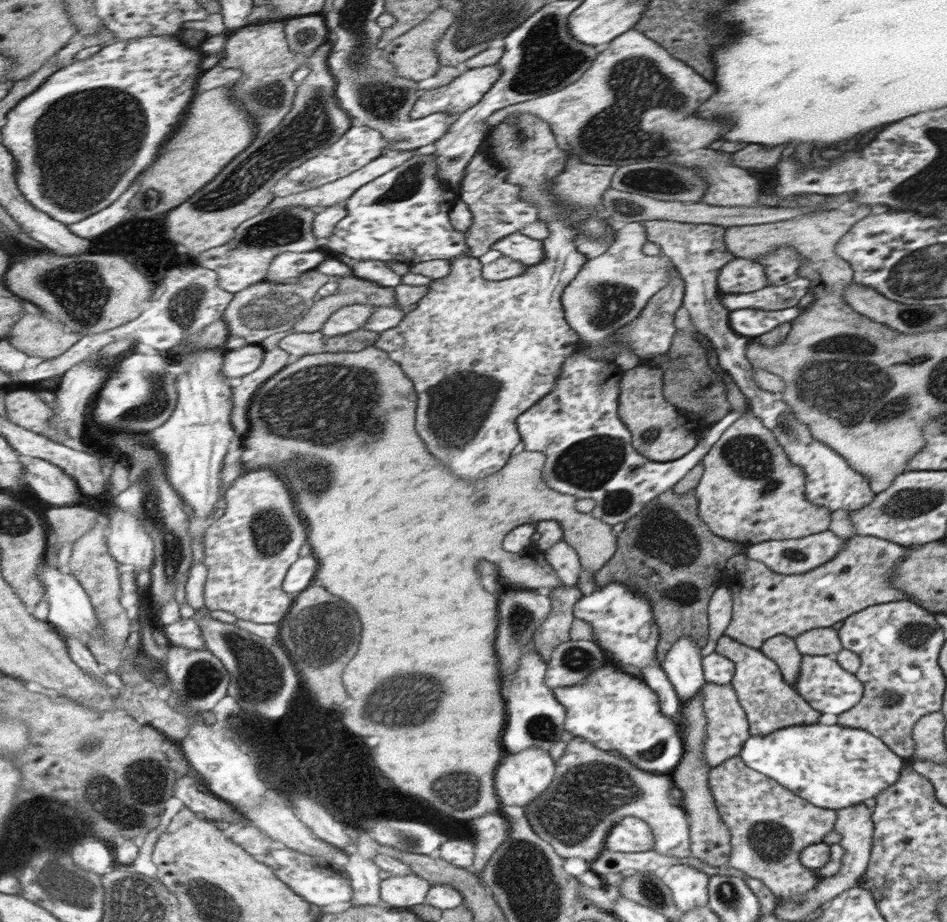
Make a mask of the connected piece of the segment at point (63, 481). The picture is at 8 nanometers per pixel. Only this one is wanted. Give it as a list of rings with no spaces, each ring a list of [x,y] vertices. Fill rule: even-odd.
[[[27,459],[25,480],[41,500],[54,507],[74,506],[85,495],[74,477],[45,459]]]

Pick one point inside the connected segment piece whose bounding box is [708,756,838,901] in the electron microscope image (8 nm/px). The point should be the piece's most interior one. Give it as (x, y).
(771, 826)

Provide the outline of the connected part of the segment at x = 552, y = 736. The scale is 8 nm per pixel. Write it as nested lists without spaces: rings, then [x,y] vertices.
[[[534,642],[530,652],[526,652],[520,660],[519,670],[512,676],[510,682],[504,686],[504,699],[507,700],[508,722],[504,745],[509,754],[527,751],[529,748],[546,750],[554,761],[563,758],[568,740],[572,738],[564,729],[566,707],[562,706],[554,696],[553,689],[544,683],[547,663],[536,652]]]

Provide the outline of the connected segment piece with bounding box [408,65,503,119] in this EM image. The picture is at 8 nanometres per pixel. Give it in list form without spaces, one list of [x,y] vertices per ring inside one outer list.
[[[497,65],[463,70],[449,84],[421,93],[408,112],[409,116],[420,119],[436,112],[448,112],[451,117],[462,115],[482,102],[483,96],[499,82],[502,74],[503,70]]]

